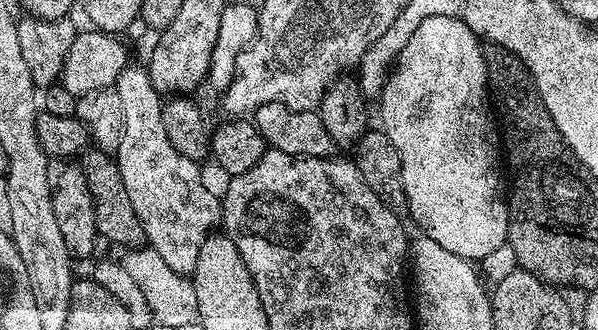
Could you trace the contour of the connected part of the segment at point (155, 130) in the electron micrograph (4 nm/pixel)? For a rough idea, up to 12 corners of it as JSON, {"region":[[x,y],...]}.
{"region":[[145,67],[116,91],[116,161],[149,247],[189,277],[222,201],[168,142]]}

